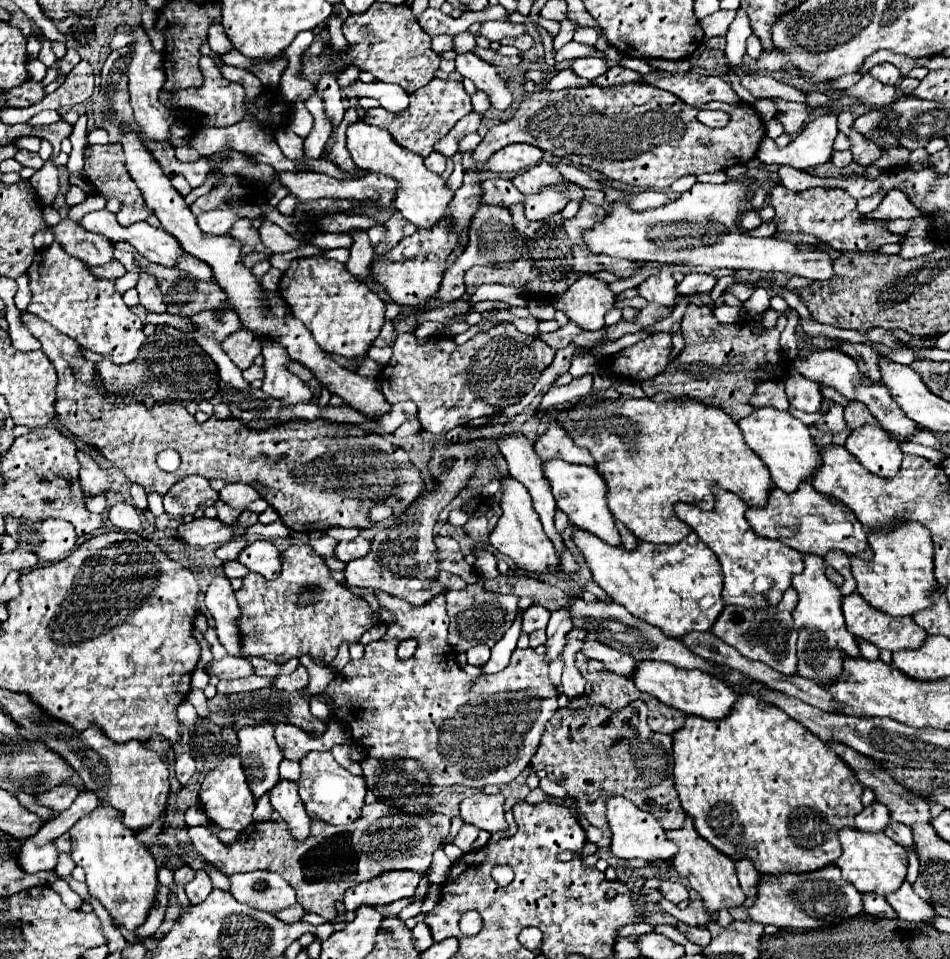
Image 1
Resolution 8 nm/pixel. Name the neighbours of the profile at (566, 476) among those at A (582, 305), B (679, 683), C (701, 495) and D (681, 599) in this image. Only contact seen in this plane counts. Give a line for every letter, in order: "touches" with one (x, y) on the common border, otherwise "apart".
A: apart
B: apart
C: touches (605, 493)
D: touches (597, 537)

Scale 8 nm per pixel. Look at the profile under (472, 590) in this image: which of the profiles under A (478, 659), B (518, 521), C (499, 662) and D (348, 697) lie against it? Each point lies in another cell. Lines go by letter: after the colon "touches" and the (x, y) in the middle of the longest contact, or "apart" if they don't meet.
A: touches (479, 644)
B: apart
C: touches (505, 631)
D: touches (448, 624)

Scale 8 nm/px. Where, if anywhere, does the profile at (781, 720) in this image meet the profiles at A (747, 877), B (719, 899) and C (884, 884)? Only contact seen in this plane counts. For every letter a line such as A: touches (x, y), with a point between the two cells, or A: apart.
A: touches (752, 864)
B: touches (708, 841)
C: touches (840, 842)

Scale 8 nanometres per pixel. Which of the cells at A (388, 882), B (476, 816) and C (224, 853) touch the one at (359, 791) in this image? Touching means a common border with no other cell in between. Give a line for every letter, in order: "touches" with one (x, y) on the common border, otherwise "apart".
A: apart
B: apart
C: touches (340, 824)

